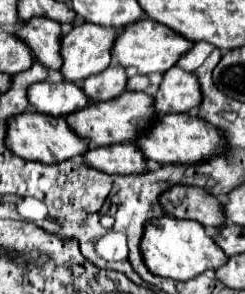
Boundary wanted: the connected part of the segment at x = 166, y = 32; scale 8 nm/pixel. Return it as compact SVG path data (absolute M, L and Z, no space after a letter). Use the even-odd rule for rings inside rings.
M145 18L145 20L139 20L137 24L127 24L125 28L119 28L117 40L113 44L113 60L117 64L121 64L123 68L135 66L139 70L139 74L151 74L151 72L163 74L191 46L193 46L193 42L185 40L181 34L173 32L165 24L159 24L159 22L151 20L151 18Z

